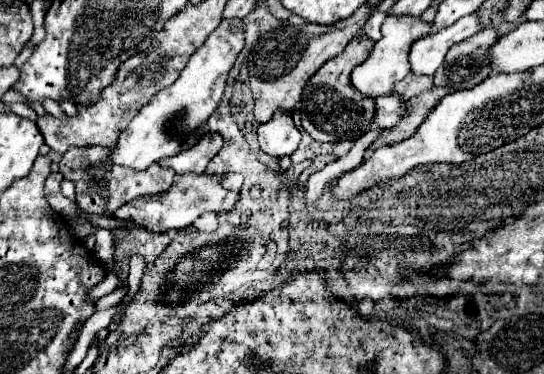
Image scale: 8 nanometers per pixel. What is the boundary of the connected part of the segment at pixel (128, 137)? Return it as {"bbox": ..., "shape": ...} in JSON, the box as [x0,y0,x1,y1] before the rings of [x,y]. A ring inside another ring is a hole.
{"bbox":[108,18,244,170],"shape":[[[236,18],[220,22],[220,26],[206,38],[204,46],[200,46],[200,50],[196,50],[196,54],[192,54],[186,68],[180,72],[180,78],[172,86],[168,86],[160,94],[156,94],[150,100],[150,104],[146,104],[132,118],[132,122],[120,134],[116,146],[112,148],[112,152],[108,156],[110,164],[126,166],[132,170],[146,170],[154,162],[176,156],[180,152],[180,146],[182,146],[180,132],[186,134],[186,132],[198,128],[202,122],[206,122],[222,98],[226,76],[228,76],[238,52],[244,46],[242,26],[244,26],[242,20],[236,20]],[[168,122],[176,122],[174,134],[168,130]]]}

